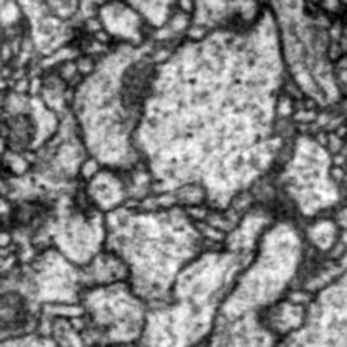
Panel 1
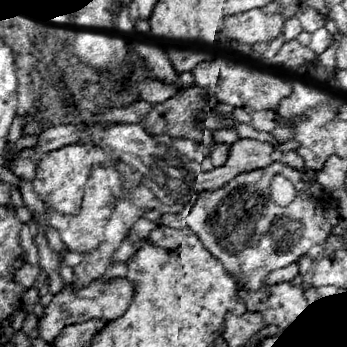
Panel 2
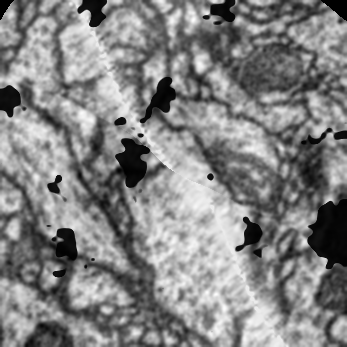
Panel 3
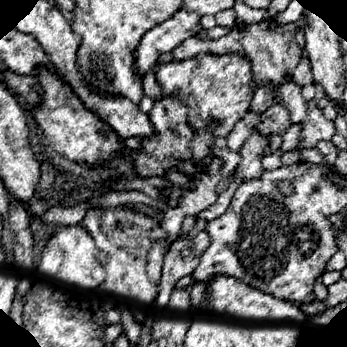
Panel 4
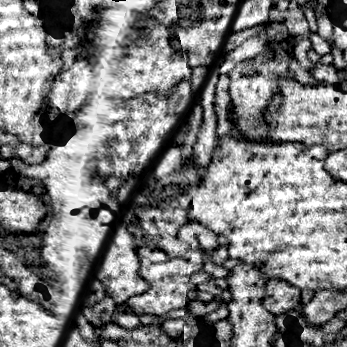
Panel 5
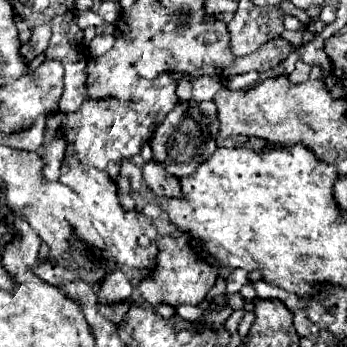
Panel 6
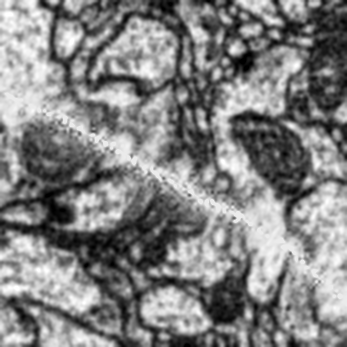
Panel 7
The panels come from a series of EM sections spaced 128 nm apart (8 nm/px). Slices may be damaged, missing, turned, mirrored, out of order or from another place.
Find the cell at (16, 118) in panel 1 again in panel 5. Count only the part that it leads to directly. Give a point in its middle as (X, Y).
(248, 11)

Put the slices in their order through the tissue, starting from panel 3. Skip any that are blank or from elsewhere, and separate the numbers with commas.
3, 1, 6, 5, 2, 4, 7

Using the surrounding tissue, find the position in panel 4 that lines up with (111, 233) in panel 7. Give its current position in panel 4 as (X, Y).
(84, 180)

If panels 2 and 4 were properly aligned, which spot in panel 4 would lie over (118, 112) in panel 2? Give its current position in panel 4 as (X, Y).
(95, 158)

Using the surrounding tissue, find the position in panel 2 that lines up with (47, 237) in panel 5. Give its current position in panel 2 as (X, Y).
(86, 57)

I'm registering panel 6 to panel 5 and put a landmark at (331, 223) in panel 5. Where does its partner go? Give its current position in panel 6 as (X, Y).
(346, 242)

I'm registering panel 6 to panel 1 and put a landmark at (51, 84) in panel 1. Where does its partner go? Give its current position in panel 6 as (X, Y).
(279, 50)

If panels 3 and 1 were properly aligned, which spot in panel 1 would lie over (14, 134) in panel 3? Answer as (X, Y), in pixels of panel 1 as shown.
(247, 340)

